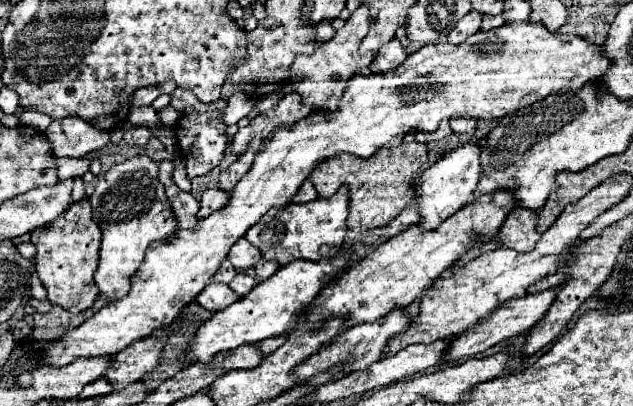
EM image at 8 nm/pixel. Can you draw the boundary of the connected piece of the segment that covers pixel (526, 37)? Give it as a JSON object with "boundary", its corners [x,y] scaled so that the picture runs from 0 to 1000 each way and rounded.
{"boundary":[[[810,54],[791,69],[779,74],[757,74],[747,89],[741,89],[728,108],[675,108],[665,123],[643,138],[637,158],[615,177],[583,182],[570,187],[561,182],[548,217],[545,236],[539,241],[539,256],[529,276],[520,286],[485,286],[482,296],[472,296],[463,305],[463,315],[438,315],[425,345],[412,360],[406,374],[397,419],[374,448],[374,463],[365,473],[362,502],[333,532],[314,542],[308,562],[302,567],[276,567],[267,596],[248,596],[239,601],[220,670],[207,685],[207,714],[197,734],[179,739],[166,749],[156,768],[150,768],[144,783],[137,783],[125,808],[109,813],[93,837],[84,837],[71,857],[74,892],[81,901],[103,901],[115,882],[125,877],[166,877],[166,872],[185,872],[197,852],[204,852],[210,837],[235,828],[245,808],[258,798],[270,798],[289,764],[292,749],[299,749],[340,680],[349,645],[359,635],[362,611],[387,581],[387,571],[425,517],[425,512],[447,512],[460,498],[469,463],[479,453],[482,438],[494,424],[494,414],[510,399],[513,389],[523,389],[536,374],[551,374],[570,389],[583,389],[596,365],[608,360],[630,360],[637,335],[649,320],[675,320],[687,325],[694,310],[694,296],[700,291],[766,291],[766,296],[795,296],[798,286],[810,281],[820,266],[829,266],[833,256],[845,256],[848,246],[858,246],[861,236],[883,227],[883,222],[912,222],[924,202],[946,197],[959,167],[965,167],[965,148],[953,133],[953,118],[918,94],[908,84],[880,84],[867,79],[855,54]]]}

